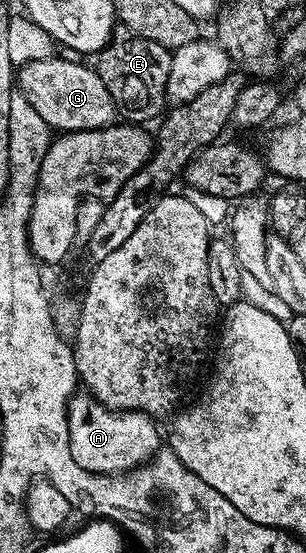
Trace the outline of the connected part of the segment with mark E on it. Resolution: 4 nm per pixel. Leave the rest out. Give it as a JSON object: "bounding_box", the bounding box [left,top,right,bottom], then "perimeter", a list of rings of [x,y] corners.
{"bounding_box":[97,36,172,124],"perimeter":[[[132,36],[112,37],[97,55],[97,69],[109,96],[115,101],[118,113],[128,123],[147,124],[150,118],[158,119],[164,113],[167,97],[167,81],[171,67],[172,51],[153,40]]]}

